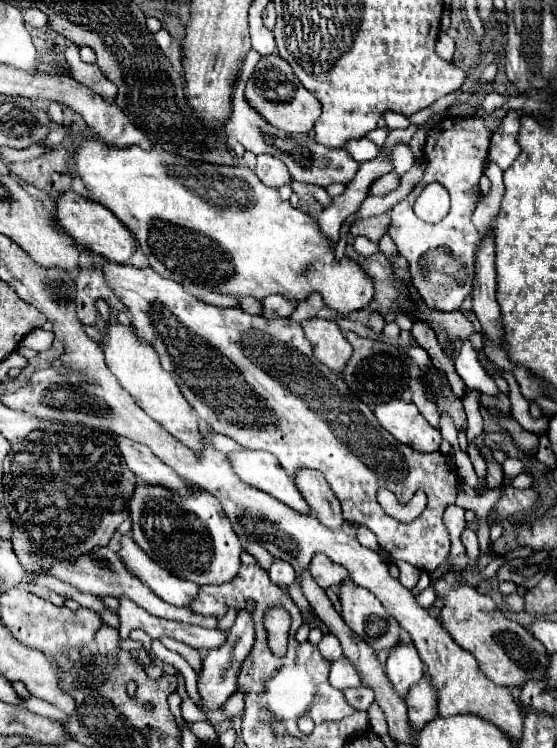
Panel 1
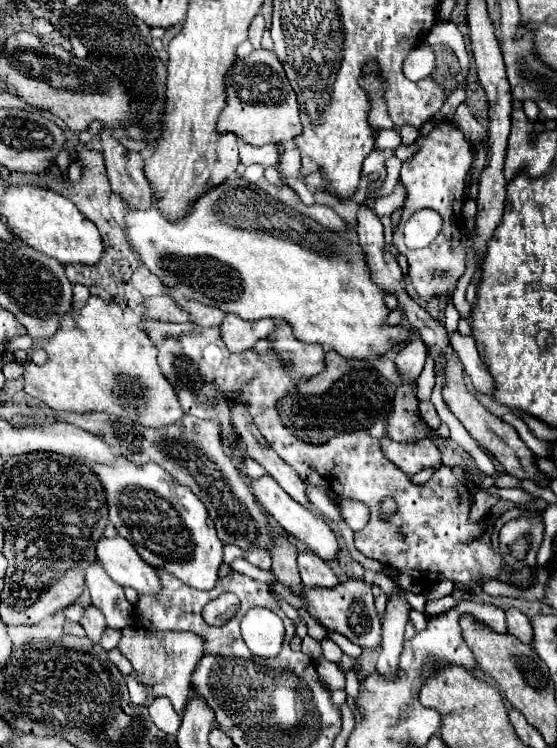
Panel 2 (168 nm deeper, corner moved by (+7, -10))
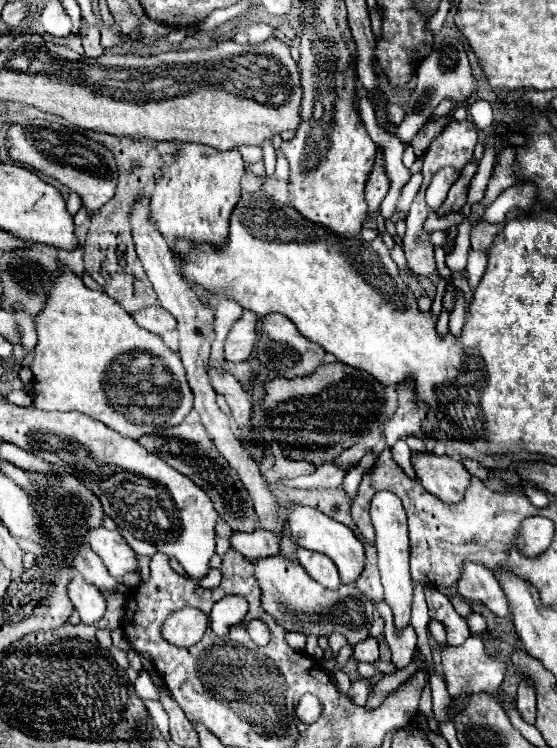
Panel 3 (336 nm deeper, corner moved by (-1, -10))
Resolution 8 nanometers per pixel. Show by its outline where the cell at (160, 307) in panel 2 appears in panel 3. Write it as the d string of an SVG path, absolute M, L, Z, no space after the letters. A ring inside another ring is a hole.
M152 305L152 307L146 307L142 311L136 311L136 313L132 313L132 317L136 317L136 323L140 327L150 329L156 335L164 335L166 331L174 331L178 327L176 317L160 305Z

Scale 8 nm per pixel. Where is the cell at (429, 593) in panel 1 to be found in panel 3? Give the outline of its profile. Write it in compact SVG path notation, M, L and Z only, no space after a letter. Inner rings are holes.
M470 613L470 615L466 617L466 623L468 623L472 635L480 635L480 633L484 633L484 629L486 629L486 619L484 619L480 613Z

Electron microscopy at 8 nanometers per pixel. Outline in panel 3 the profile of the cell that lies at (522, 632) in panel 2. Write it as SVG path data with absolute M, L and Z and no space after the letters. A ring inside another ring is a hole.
M468 563L468 567L464 567L464 579L458 583L458 595L466 601L480 601L504 621L512 621L512 611L502 587L494 575L478 563Z

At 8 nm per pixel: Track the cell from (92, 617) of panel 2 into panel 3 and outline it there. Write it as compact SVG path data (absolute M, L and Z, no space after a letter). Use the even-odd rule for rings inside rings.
M74 575L72 583L68 583L68 597L72 599L74 609L80 613L80 619L86 625L94 625L106 613L104 595L96 591L96 587L92 587L90 583L84 583L80 575Z

